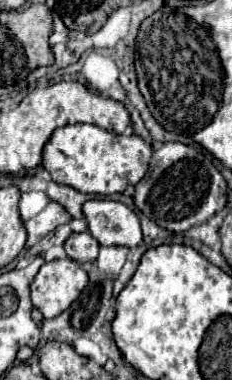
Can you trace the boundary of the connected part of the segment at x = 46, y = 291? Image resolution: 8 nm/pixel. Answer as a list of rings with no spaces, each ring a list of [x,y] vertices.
[[[74,259],[44,263],[32,281],[32,305],[52,319],[66,311],[88,285],[88,273]]]

